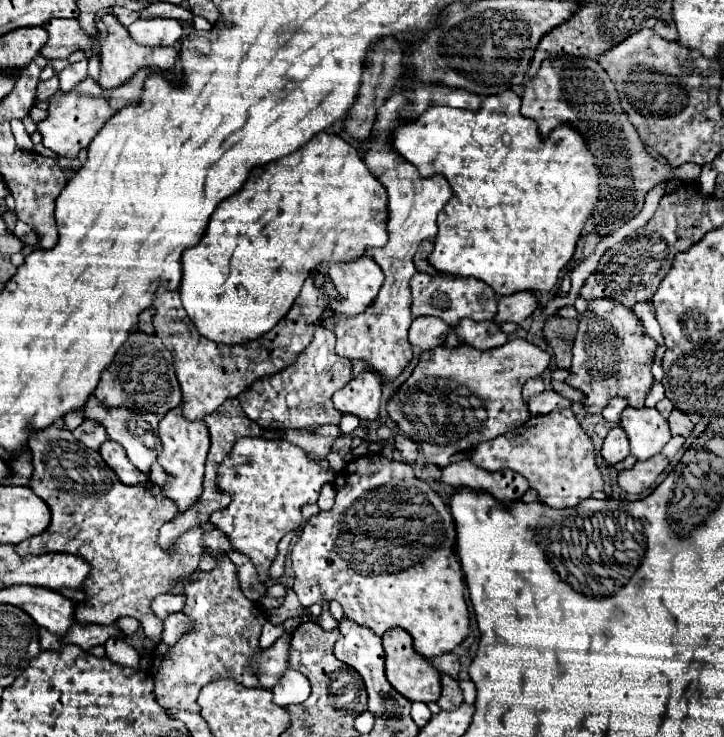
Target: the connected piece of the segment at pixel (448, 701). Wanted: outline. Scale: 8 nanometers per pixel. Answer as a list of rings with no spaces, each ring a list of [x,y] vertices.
[[[442,675],[440,679],[442,679],[442,695],[440,695],[440,699],[436,703],[440,705],[440,709],[446,709],[446,711],[458,709],[460,703],[464,701],[458,679],[448,677],[448,675]]]

